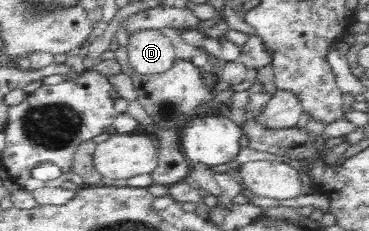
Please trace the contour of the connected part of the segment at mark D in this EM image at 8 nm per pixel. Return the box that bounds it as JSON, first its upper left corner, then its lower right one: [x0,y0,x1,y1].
[127,30,177,76]

